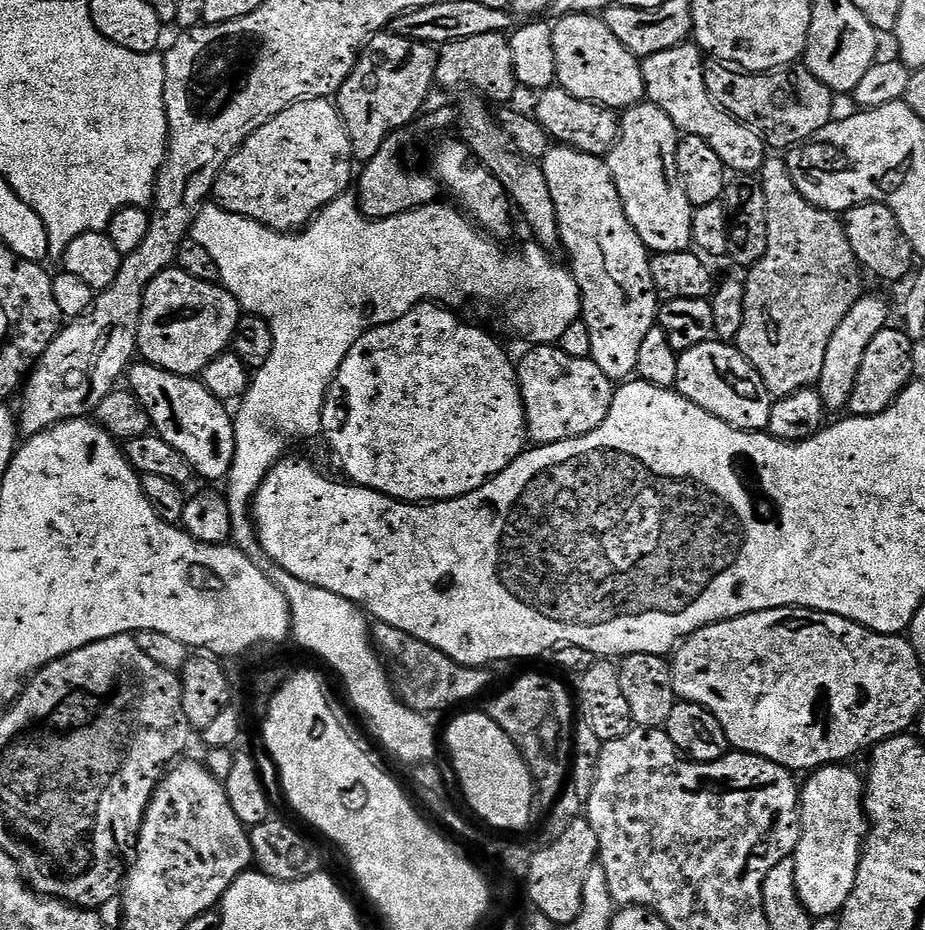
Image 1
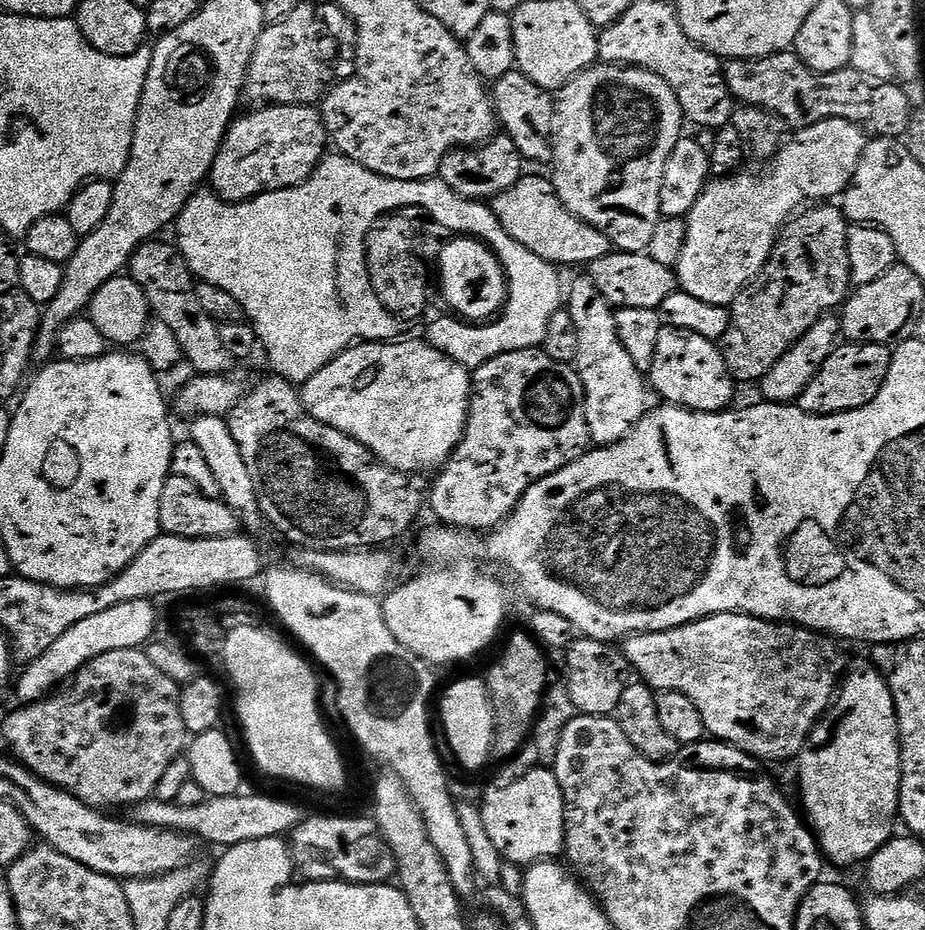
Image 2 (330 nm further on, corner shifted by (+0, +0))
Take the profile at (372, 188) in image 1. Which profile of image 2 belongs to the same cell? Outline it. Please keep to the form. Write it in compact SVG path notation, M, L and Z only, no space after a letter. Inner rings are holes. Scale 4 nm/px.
M526 174L510 190L490 201L490 207L498 218L502 230L510 234L526 250L538 254L547 264L563 266L563 264L584 264L590 266L598 258L613 251L612 243L594 226L590 226L582 218L578 218L558 198L556 187L547 175L532 176Z

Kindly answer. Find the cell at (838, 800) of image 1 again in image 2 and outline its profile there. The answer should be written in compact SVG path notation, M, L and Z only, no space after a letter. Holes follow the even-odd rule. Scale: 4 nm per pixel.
M871 662L856 664L848 672L848 677L843 677L842 683L838 688L838 695L834 703L827 712L820 718L820 723L812 729L808 735L808 741L804 744L804 751L798 757L800 764L800 796L804 799L803 815L810 825L813 833L818 837L818 843L823 855L829 861L836 864L850 864L852 862L867 862L878 850L894 839L894 833L898 828L898 817L900 815L900 723L896 717L896 703L892 697L892 685L886 679L884 673L880 672Z

